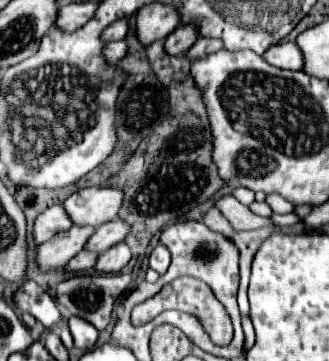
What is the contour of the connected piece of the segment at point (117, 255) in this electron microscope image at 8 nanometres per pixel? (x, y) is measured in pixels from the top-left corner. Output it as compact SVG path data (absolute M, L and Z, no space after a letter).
M119 242L117 246L111 246L111 250L105 250L99 254L95 262L95 270L105 274L117 274L127 266L129 260L131 260L129 246L125 242Z

